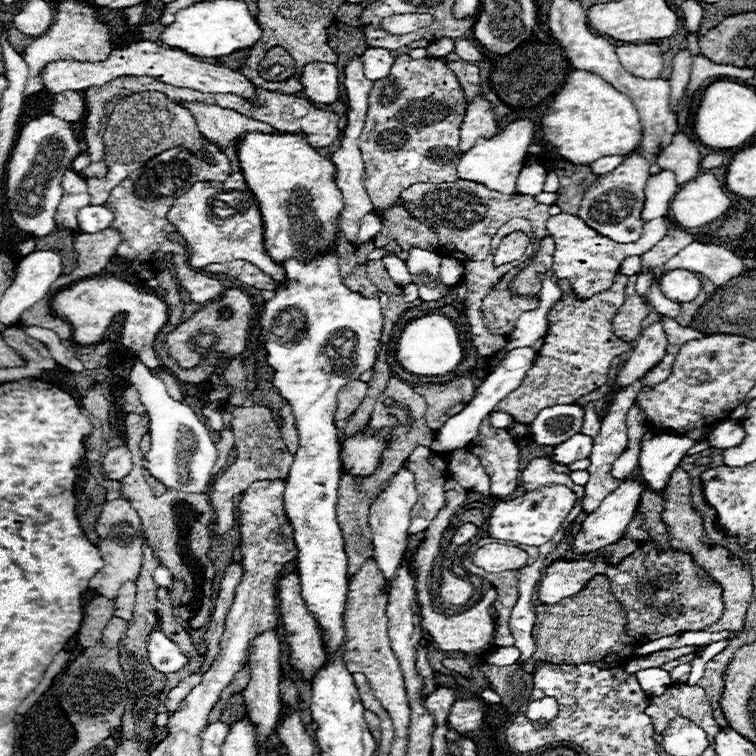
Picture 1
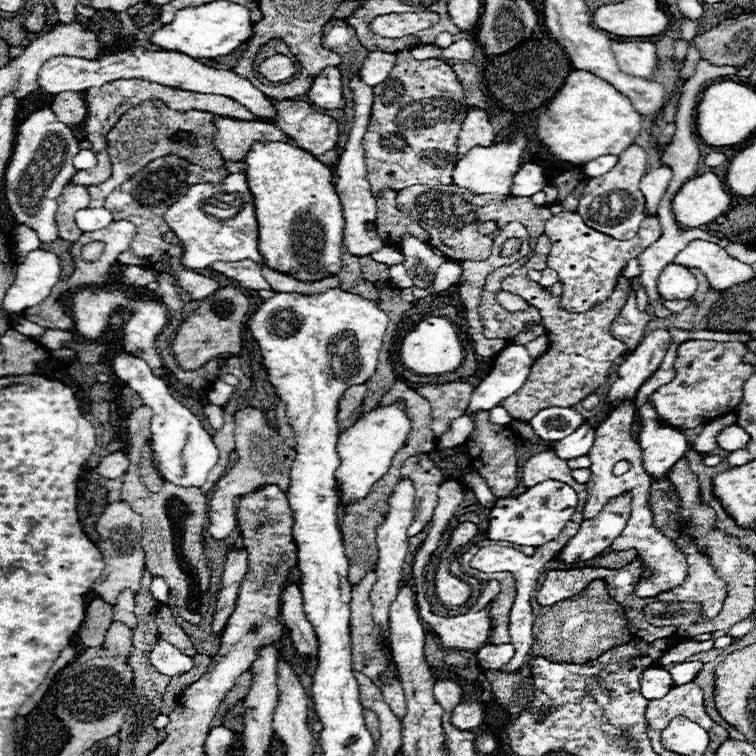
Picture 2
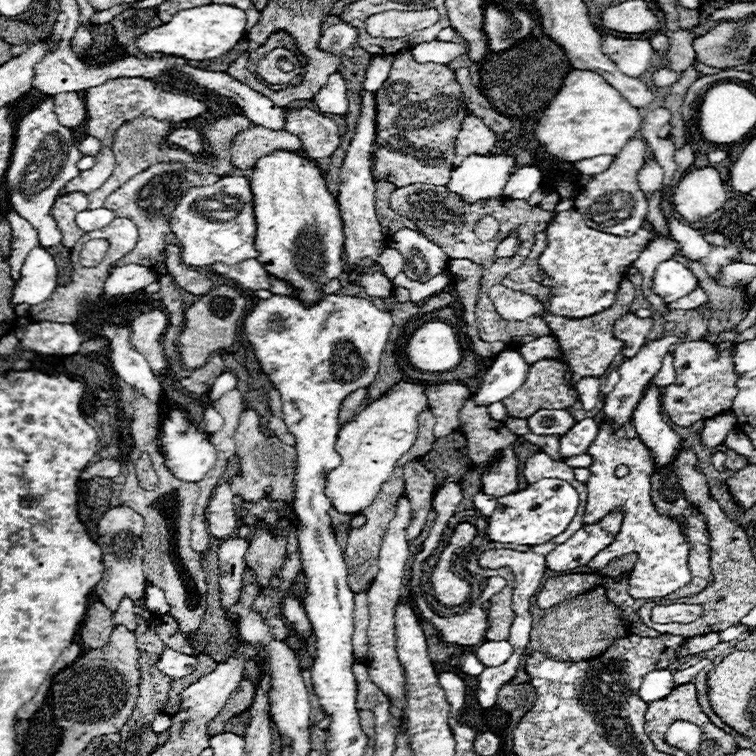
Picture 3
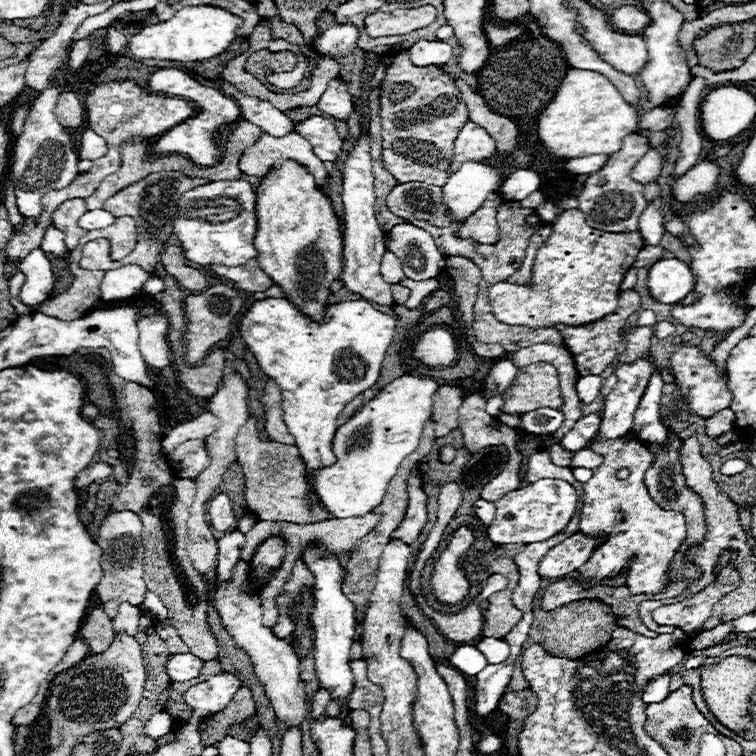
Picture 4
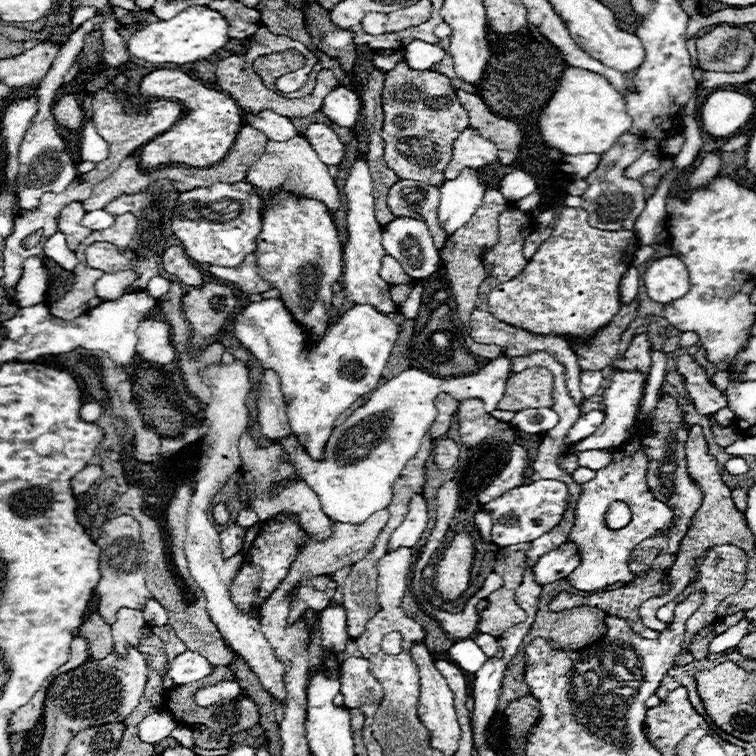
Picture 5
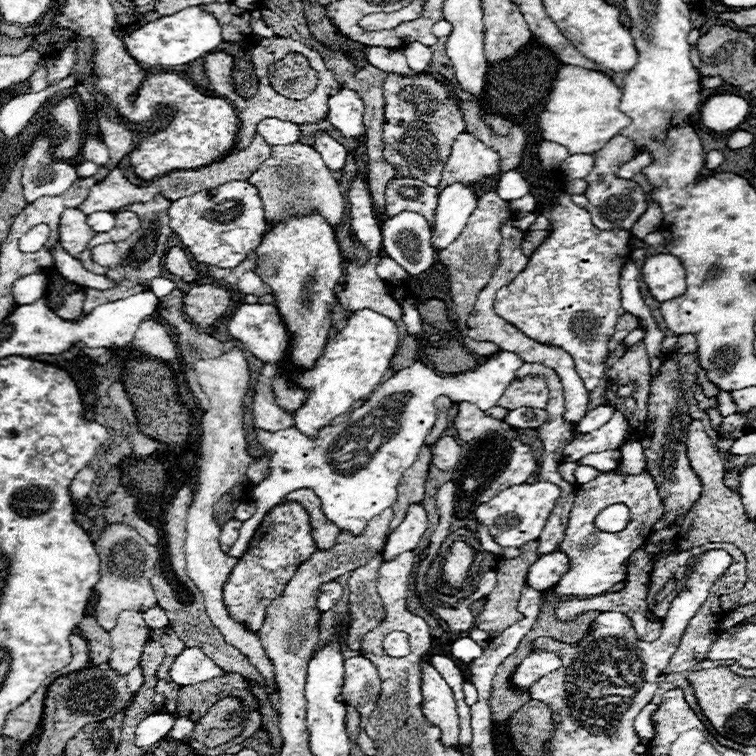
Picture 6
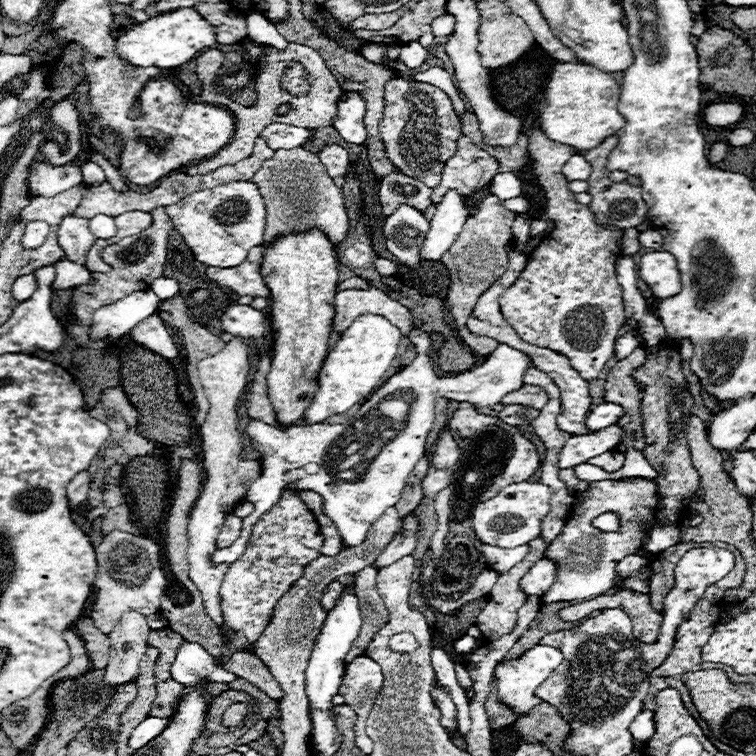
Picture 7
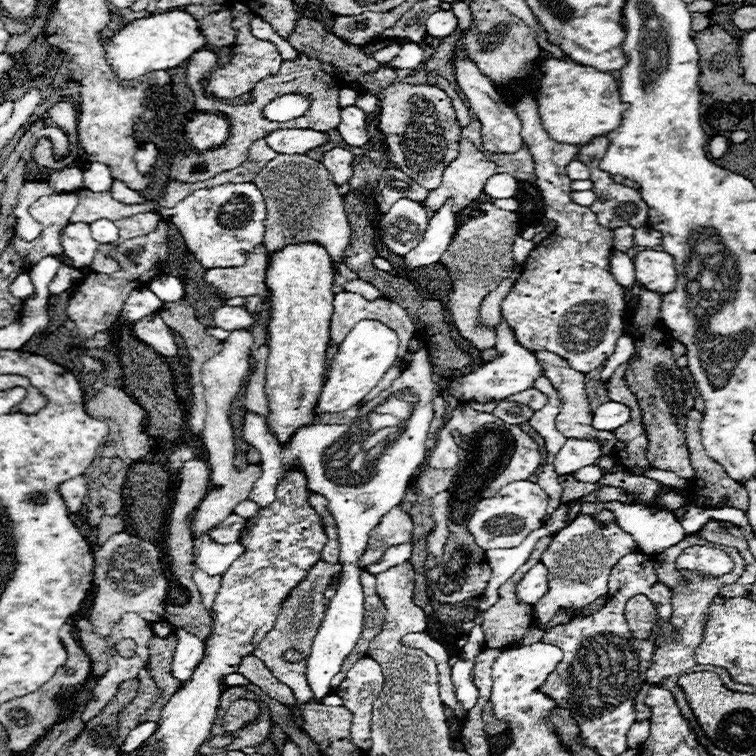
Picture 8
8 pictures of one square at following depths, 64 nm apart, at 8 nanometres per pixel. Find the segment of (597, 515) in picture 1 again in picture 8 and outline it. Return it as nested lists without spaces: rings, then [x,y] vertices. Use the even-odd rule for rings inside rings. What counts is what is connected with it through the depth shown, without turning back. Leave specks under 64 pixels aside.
[[[538,562],[520,582],[516,594],[526,604],[536,604],[548,592],[548,570],[542,562]]]

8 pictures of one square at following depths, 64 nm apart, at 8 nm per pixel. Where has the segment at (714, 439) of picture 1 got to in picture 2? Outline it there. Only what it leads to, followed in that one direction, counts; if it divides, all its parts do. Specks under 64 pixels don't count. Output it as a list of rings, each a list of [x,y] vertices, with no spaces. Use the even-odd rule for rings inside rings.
[[[732,424],[732,426],[726,426],[722,432],[718,432],[716,440],[722,450],[732,452],[732,450],[740,450],[748,444],[748,434],[738,424]]]

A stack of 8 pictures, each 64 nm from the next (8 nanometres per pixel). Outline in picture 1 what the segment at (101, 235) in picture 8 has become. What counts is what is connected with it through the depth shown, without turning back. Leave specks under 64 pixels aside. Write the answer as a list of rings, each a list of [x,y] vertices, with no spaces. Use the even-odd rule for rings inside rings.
[[[84,206],[78,210],[78,228],[84,234],[96,234],[104,228],[110,228],[114,214],[106,206]]]

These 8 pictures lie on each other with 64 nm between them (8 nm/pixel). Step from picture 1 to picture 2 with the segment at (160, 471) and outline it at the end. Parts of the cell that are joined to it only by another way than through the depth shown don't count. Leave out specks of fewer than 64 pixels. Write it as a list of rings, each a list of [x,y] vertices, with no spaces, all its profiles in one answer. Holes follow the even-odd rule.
[[[118,352],[114,358],[114,374],[126,374],[124,380],[134,392],[138,392],[138,396],[142,398],[142,402],[152,408],[152,468],[166,480],[172,482],[176,486],[184,486],[184,488],[200,488],[206,482],[208,472],[212,470],[212,466],[218,460],[218,450],[212,442],[212,436],[206,432],[206,428],[202,426],[202,422],[178,400],[174,400],[168,392],[168,386],[162,378],[156,378],[152,374],[152,368],[140,360],[134,354],[128,352]]]

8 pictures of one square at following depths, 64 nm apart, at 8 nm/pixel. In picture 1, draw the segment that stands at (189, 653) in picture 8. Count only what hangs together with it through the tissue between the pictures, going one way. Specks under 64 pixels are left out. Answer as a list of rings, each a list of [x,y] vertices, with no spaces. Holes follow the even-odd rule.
[[[158,622],[156,628],[150,632],[150,638],[148,638],[150,664],[162,674],[170,674],[170,672],[184,668],[188,664],[188,658],[180,652],[180,648],[160,628],[162,626]]]

